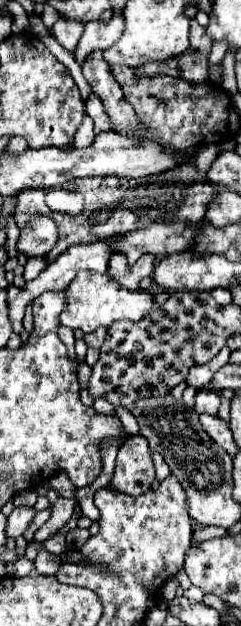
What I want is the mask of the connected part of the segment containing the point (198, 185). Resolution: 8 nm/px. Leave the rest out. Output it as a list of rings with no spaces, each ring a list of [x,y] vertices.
[[[202,146],[196,150],[196,156],[190,162],[158,176],[138,178],[138,180],[128,180],[118,176],[80,180],[80,192],[86,196],[86,210],[76,218],[60,212],[50,212],[50,208],[44,202],[44,196],[48,190],[42,190],[42,188],[22,190],[18,194],[16,224],[22,230],[34,216],[48,216],[48,218],[52,216],[52,220],[58,226],[58,242],[54,250],[46,254],[46,264],[50,264],[58,254],[62,254],[72,244],[106,240],[116,234],[142,230],[154,222],[168,222],[168,224],[182,222],[192,226],[194,222],[200,222],[204,218],[208,202],[214,198],[214,186],[208,182],[206,172],[210,170],[210,164],[214,162],[216,156],[218,156],[218,146]]]

